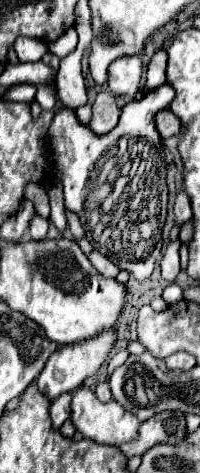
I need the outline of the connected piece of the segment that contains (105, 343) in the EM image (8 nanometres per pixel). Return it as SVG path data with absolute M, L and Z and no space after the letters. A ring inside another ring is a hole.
M115 328L111 332L101 332L99 336L95 336L95 340L87 340L83 344L71 344L71 346L59 348L57 352L51 354L43 372L37 378L39 392L45 394L49 400L55 400L59 394L79 388L89 376L93 376L105 364L109 352L113 350L113 344L115 344Z

